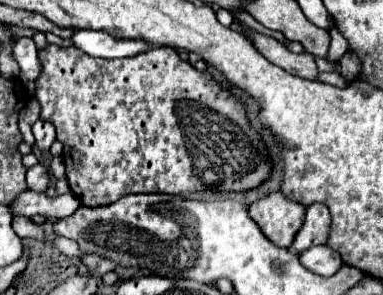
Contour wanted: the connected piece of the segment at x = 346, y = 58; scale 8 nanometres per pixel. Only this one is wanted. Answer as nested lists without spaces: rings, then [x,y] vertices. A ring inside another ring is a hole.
[[[346,52],[339,61],[339,72],[347,81],[358,78],[361,70],[361,62],[353,52]]]

